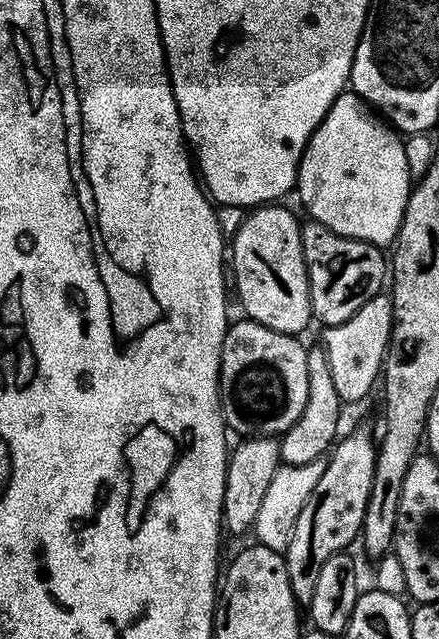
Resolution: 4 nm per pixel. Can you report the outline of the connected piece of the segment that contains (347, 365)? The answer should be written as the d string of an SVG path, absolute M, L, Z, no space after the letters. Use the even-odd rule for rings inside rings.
M382 293L376 295L371 301L367 301L367 305L363 305L363 309L359 309L359 313L355 313L355 317L347 317L347 321L343 321L339 325L324 328L323 346L327 353L327 361L331 365L331 377L335 381L335 393L339 393L342 404L357 403L360 399L368 397L369 390L376 383L378 386L379 376L385 366L385 351L389 348L389 334L392 324L393 300L388 294Z

